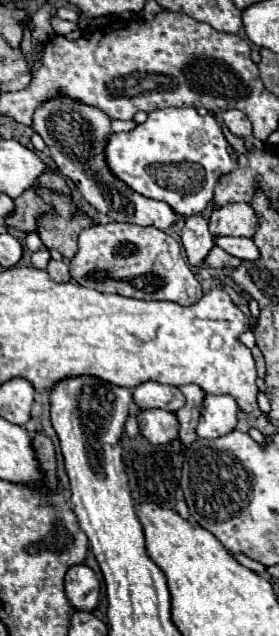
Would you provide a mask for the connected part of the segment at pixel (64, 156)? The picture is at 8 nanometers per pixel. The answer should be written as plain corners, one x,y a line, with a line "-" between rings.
55,98
41,104
33,116
35,132
45,140
51,150
51,158
55,160
59,172
73,180
81,196
95,206
101,214
107,214
115,222
131,222
139,226
155,226
159,230
167,230
171,224
179,220
175,210
165,202
143,198
135,194
129,186
117,180
105,162
105,144
107,136
111,134
111,120
99,108
69,100
69,98

